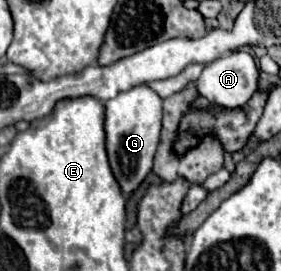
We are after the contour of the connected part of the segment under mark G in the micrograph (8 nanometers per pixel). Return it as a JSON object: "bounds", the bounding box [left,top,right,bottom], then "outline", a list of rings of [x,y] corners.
{"bounds":[105,85,163,193],"outline":[[[137,85],[121,91],[117,97],[105,101],[105,133],[107,133],[107,153],[109,163],[125,193],[135,191],[153,167],[153,157],[161,135],[161,107],[163,99],[149,87]]]}

